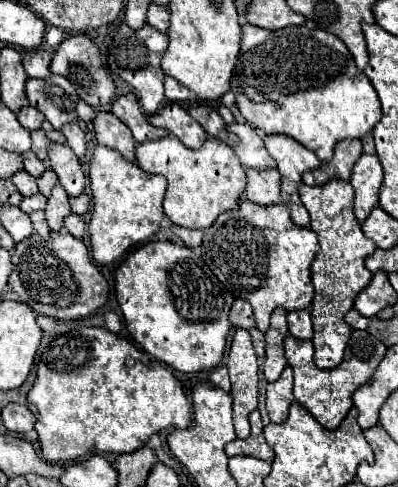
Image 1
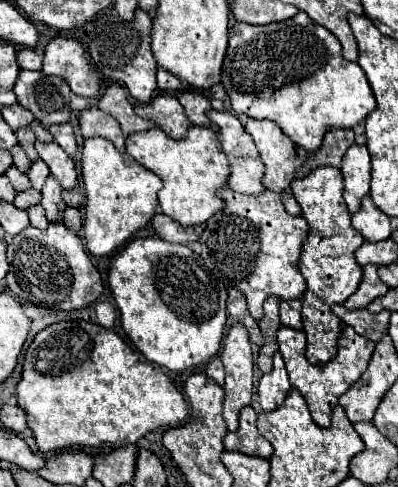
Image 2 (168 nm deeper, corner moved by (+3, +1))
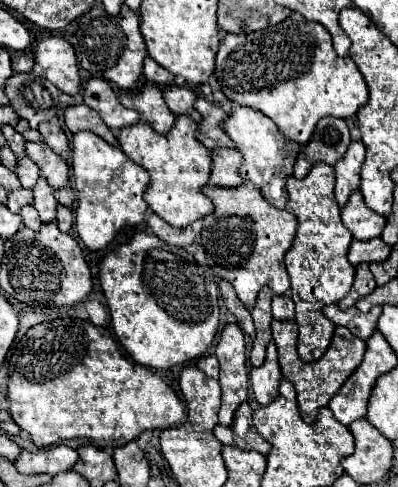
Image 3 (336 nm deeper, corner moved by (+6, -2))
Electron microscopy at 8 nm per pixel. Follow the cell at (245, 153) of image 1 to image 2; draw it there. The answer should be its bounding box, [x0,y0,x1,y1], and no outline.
[208,111,260,159]

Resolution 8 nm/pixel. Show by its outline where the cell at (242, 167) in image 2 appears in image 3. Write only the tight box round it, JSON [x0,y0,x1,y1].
[209,148,243,188]

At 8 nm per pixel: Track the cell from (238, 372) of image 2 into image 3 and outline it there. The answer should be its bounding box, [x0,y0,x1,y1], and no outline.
[215,324,247,426]

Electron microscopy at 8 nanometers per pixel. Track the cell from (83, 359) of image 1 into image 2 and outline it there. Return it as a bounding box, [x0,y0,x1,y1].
[16,321,190,453]

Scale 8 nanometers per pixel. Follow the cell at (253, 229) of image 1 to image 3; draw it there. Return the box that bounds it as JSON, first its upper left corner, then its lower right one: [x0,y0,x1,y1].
[201,182,297,310]

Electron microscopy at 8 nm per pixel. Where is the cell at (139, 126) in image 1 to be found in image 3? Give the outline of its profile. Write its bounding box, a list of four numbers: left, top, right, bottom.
[83,78,141,132]

